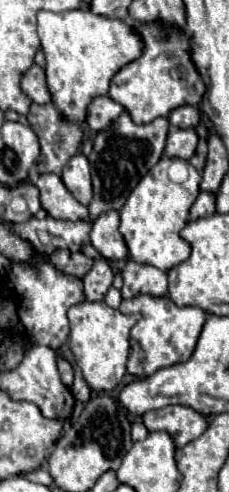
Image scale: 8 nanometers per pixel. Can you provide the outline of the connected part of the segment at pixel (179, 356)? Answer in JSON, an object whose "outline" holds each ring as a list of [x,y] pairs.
{"outline":[[[137,295],[133,299],[123,299],[119,311],[125,311],[125,315],[137,315],[137,323],[131,329],[131,353],[127,361],[127,371],[135,377],[149,377],[163,367],[187,361],[195,351],[207,317],[199,307],[177,307],[167,295]]]}

